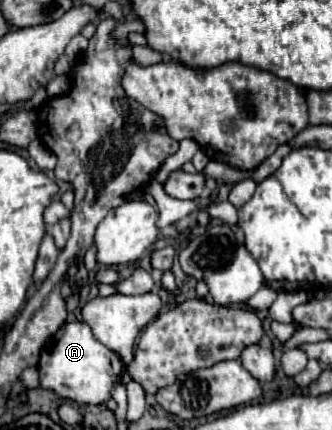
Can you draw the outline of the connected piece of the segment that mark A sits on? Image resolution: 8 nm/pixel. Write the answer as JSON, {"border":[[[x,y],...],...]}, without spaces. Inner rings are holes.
{"border":[[[66,322],[56,336],[52,336],[40,356],[40,386],[54,390],[60,398],[78,404],[104,404],[112,398],[110,390],[120,384],[124,364],[116,352],[98,342],[86,322]]]}

